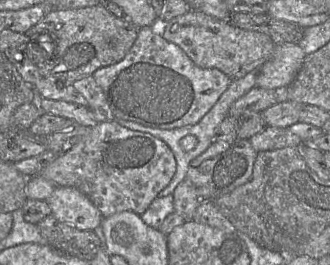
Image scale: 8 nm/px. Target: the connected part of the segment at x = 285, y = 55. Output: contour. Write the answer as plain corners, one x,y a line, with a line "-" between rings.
276,44
272,56
258,69
256,87
288,87
305,58
306,53
299,44

